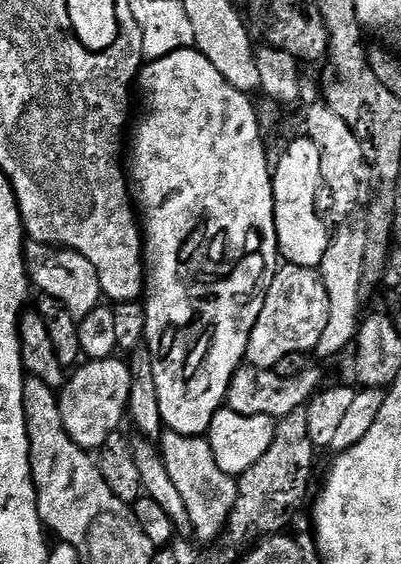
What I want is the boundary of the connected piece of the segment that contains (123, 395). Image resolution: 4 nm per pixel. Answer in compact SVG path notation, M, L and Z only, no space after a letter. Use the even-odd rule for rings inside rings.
M114 355L98 361L86 360L80 367L72 370L59 393L61 418L67 435L71 435L71 439L81 449L100 449L112 433L122 428L121 420L126 420L130 395L131 371L120 356Z

